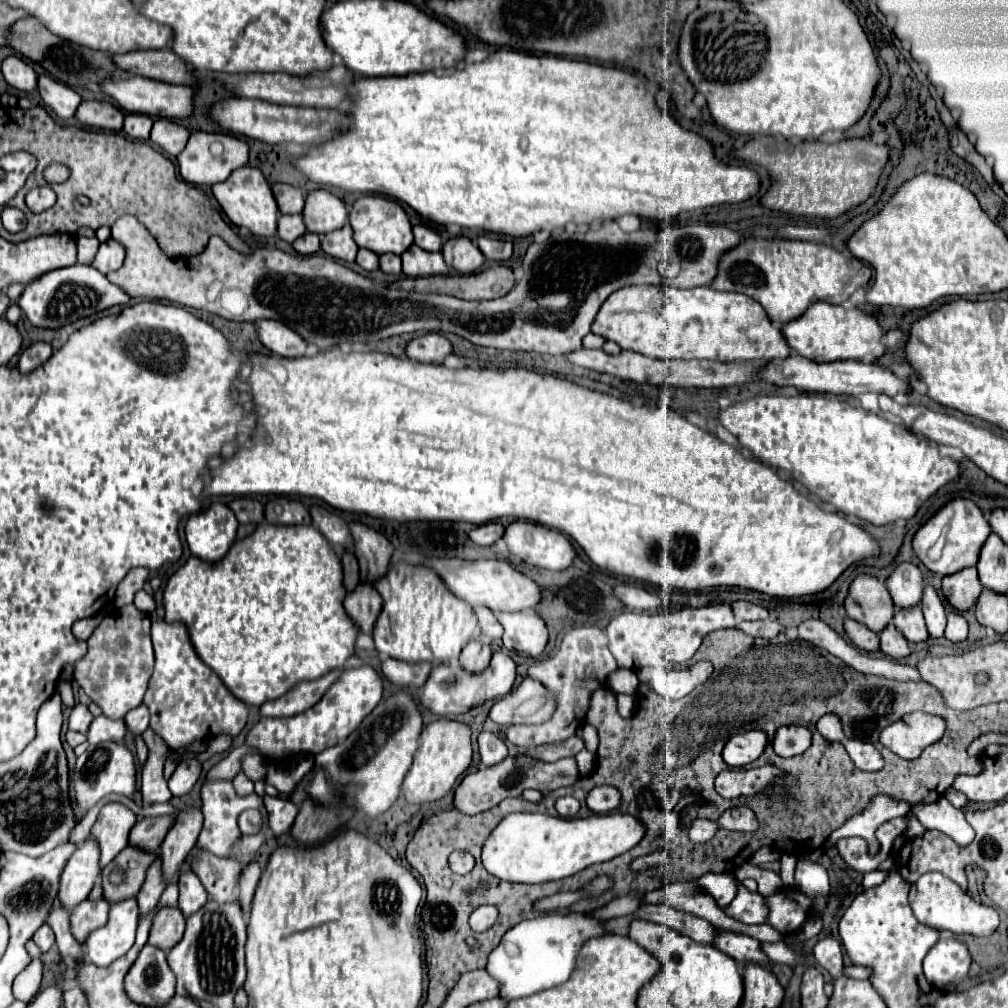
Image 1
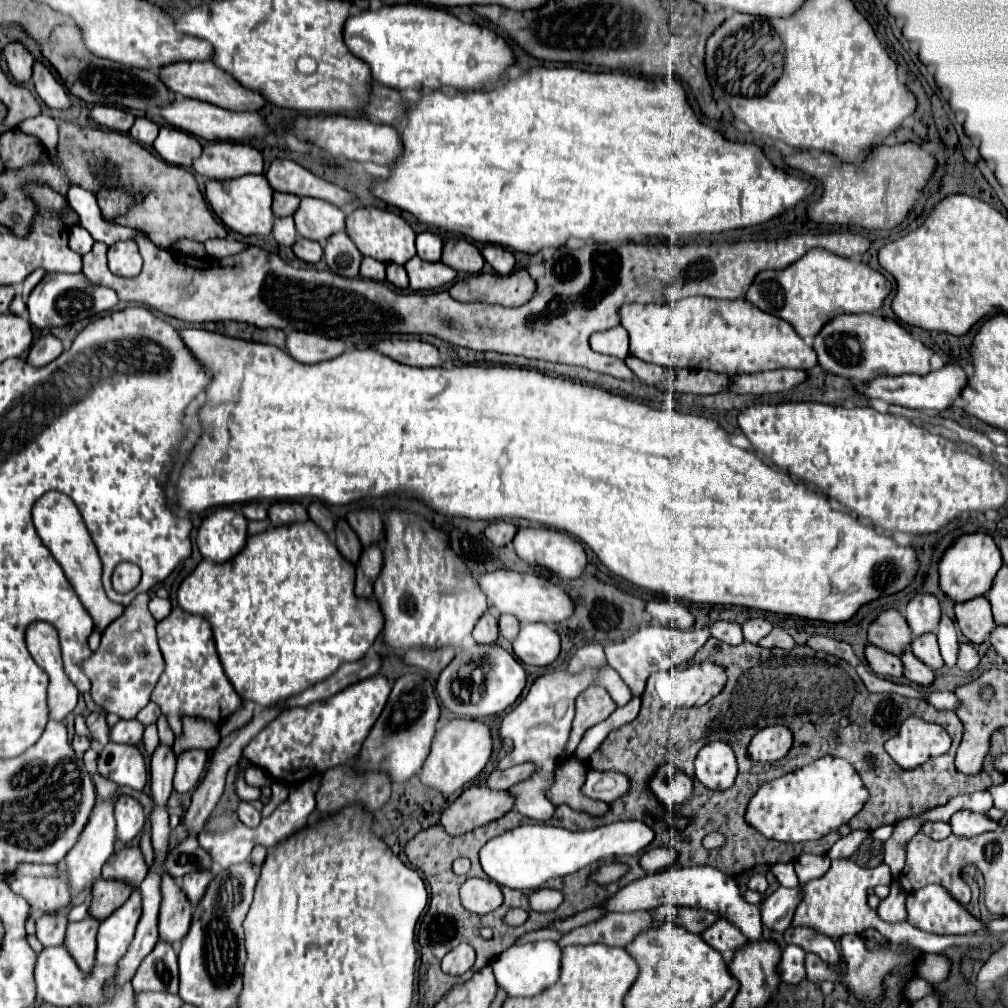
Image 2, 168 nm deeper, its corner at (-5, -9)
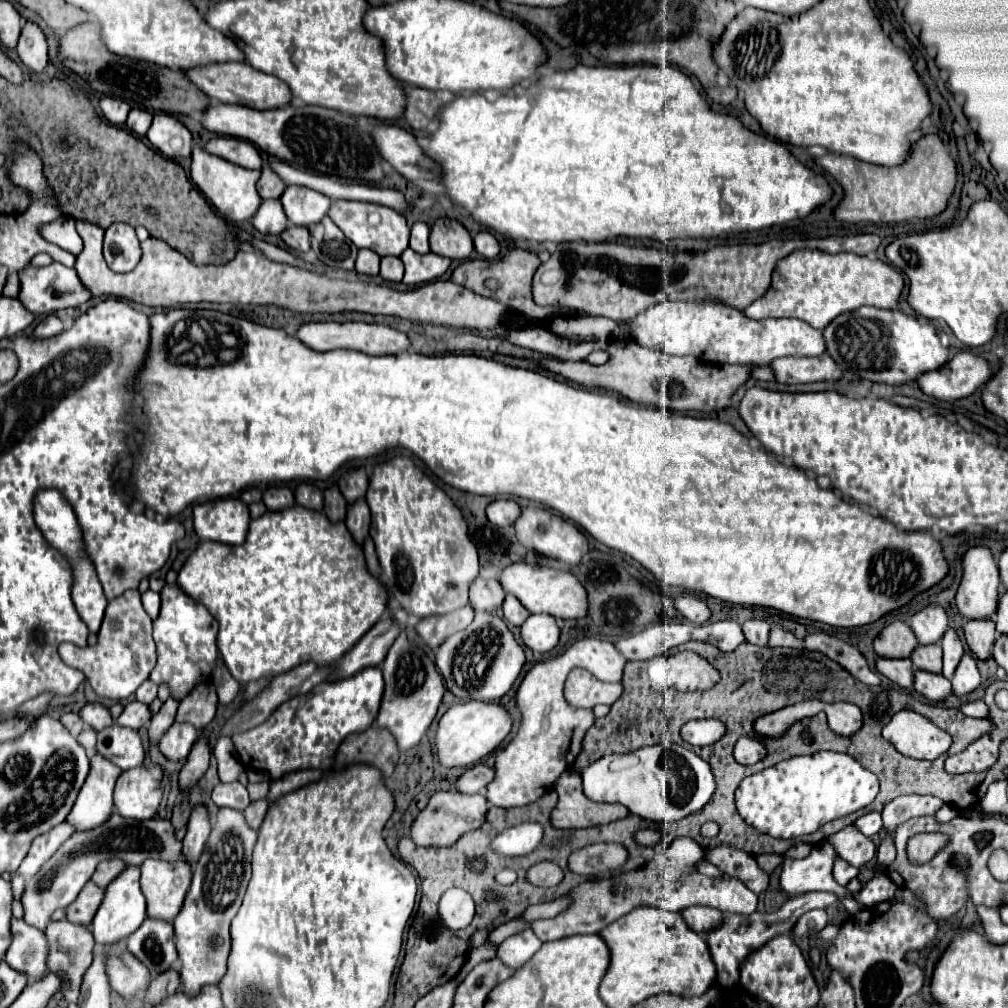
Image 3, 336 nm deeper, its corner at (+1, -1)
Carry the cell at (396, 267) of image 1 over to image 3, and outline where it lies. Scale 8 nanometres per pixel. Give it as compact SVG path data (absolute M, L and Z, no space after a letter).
M395 256L381 258L381 278L389 282L401 282L403 278L403 262Z

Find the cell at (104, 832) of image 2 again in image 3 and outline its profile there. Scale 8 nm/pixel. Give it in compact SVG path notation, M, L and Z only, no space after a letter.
M95 754L91 758L89 776L77 796L73 810L67 816L67 822L75 830L95 830L103 826L113 814L113 786L121 774L121 768Z

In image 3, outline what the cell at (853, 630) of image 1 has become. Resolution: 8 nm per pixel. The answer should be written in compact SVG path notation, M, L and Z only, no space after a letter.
M877 656L875 660L877 672L887 676L891 682L899 684L905 690L913 688L913 664L909 658L905 660L891 660L891 658L881 658Z

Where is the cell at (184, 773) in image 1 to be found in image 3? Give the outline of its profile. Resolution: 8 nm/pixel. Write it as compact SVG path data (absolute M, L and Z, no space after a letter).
M173 724L167 734L161 738L159 750L171 762L185 762L199 734L191 724Z

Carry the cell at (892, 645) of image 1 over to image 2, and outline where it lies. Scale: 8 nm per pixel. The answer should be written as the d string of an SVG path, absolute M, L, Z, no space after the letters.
M911 650L905 652L905 656L901 656L901 660L903 660L903 666L905 666L903 676L909 682L913 682L917 686L923 686L923 688L927 688L935 682L935 672L931 668L927 668L925 664L921 664L921 660L917 660Z

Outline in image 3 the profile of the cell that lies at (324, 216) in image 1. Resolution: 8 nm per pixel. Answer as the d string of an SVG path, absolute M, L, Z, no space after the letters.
M287 186L279 200L285 208L287 220L293 226L305 226L305 228L323 220L323 216L327 216L331 206L331 200L327 196L303 186Z

